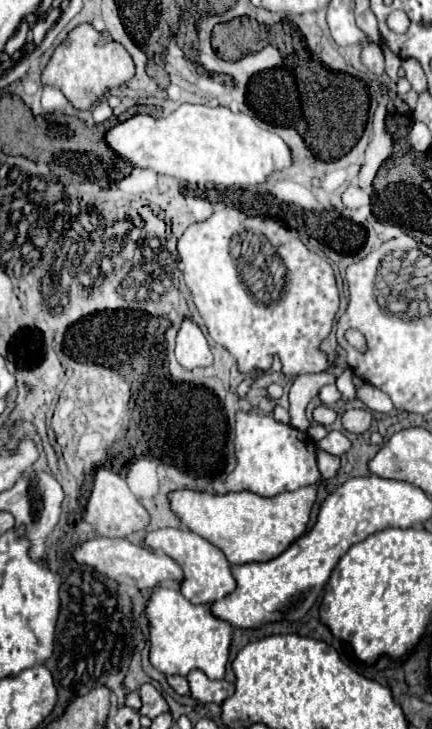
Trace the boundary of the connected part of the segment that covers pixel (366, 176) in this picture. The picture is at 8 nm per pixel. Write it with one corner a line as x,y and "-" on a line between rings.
383,88
383,100
377,106
375,112
375,122
373,122
373,134
371,134
371,142
365,150
365,156
361,160
363,168
357,176
357,184
361,188
371,188
371,182
379,170
379,166
383,164
385,158
391,156
393,152
393,138
387,134
385,130
385,114
387,114
387,88

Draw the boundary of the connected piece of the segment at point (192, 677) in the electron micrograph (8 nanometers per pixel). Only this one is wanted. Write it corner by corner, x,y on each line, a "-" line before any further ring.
193,670
189,676
189,686
191,686
191,696
199,702
215,702
221,704
227,700
235,690
233,684
227,680
211,680
207,678
201,670

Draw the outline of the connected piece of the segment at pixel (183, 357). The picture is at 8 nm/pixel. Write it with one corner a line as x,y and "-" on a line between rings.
189,318
183,320
181,330
177,334
177,348
175,348
177,362
185,370
207,368
213,364
213,354
209,350
207,338
203,336
201,328
193,324

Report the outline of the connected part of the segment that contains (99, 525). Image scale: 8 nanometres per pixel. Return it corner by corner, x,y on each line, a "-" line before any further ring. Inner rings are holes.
99,468
95,472
93,492
91,492
89,504
85,508
85,520
89,524
93,524
101,536
107,536
107,538
127,538
129,534
147,528
149,514
141,506
141,502
135,498
135,494
129,490
125,478
121,478
113,470

